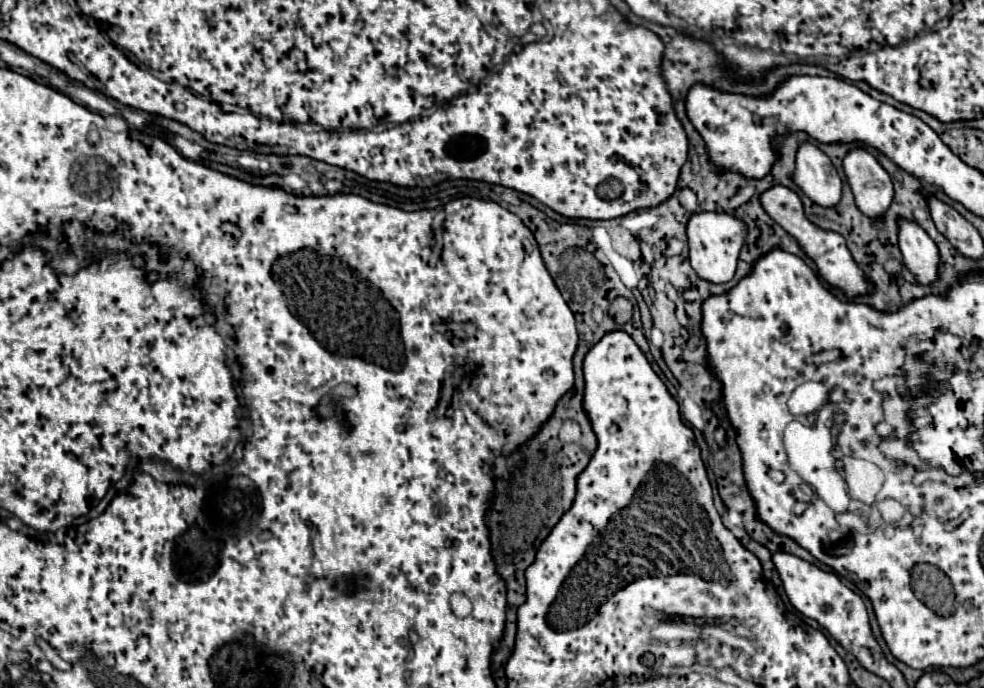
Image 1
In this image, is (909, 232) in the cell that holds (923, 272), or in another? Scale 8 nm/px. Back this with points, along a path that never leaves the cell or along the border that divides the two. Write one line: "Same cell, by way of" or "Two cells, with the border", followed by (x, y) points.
Same cell, by way of (920, 252)

